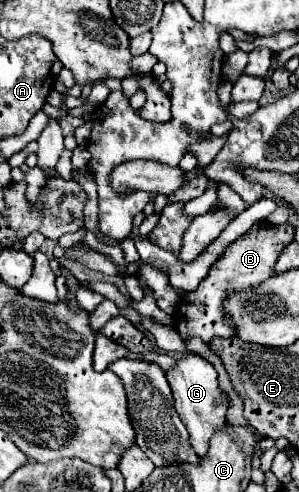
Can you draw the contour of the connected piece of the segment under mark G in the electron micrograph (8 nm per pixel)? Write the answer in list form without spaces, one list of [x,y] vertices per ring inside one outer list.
[[[189,353],[183,359],[179,359],[177,367],[167,371],[167,379],[169,379],[171,391],[173,391],[175,409],[177,409],[179,417],[183,419],[183,423],[191,435],[189,443],[195,449],[195,453],[199,457],[203,457],[207,453],[207,445],[209,445],[209,439],[213,437],[213,433],[225,429],[225,425],[227,425],[227,421],[225,421],[227,407],[225,407],[221,393],[219,393],[217,371],[203,357]]]

